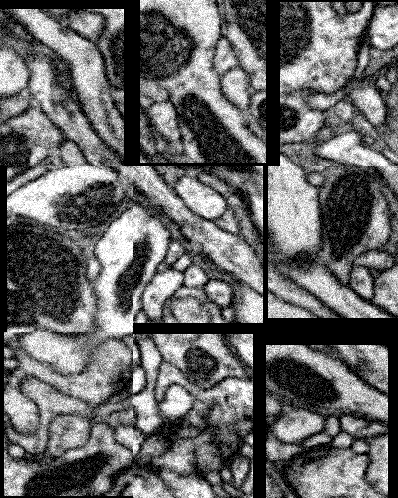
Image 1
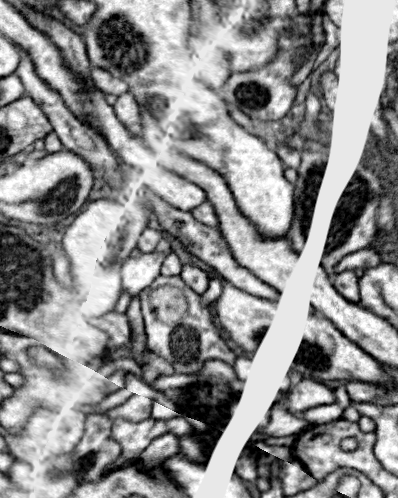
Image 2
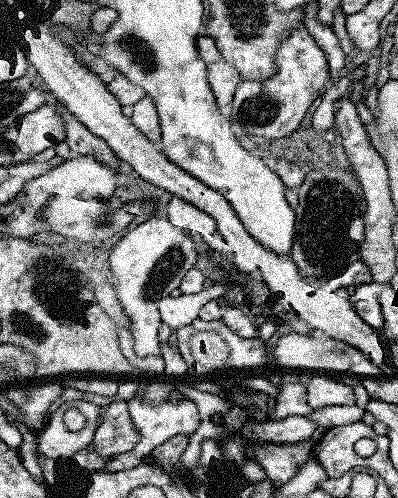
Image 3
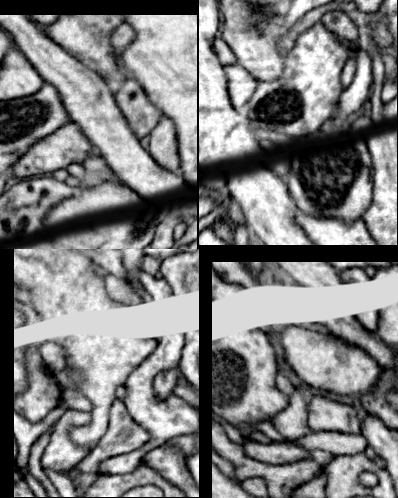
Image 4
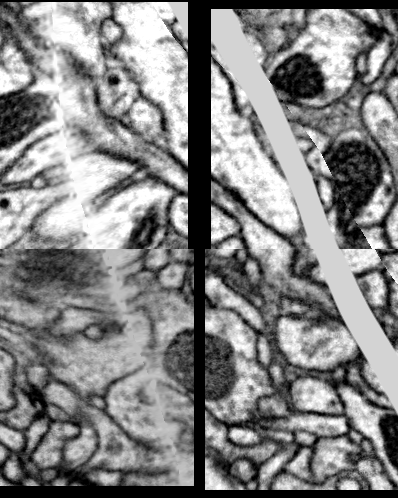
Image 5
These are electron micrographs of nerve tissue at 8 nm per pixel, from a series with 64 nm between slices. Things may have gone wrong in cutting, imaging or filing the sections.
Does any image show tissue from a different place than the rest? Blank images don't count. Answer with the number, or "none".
none

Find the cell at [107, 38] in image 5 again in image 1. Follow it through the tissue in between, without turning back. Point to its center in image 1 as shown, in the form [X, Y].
[90, 26]

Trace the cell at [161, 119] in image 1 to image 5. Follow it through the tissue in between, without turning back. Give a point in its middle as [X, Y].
[145, 117]

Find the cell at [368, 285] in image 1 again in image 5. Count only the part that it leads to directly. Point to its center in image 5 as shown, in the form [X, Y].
[374, 286]

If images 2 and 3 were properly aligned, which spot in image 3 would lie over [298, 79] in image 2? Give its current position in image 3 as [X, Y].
[307, 100]

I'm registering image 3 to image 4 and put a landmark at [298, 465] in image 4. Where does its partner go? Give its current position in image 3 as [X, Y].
[298, 440]

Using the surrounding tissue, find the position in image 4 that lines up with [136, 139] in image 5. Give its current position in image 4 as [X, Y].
[158, 169]

